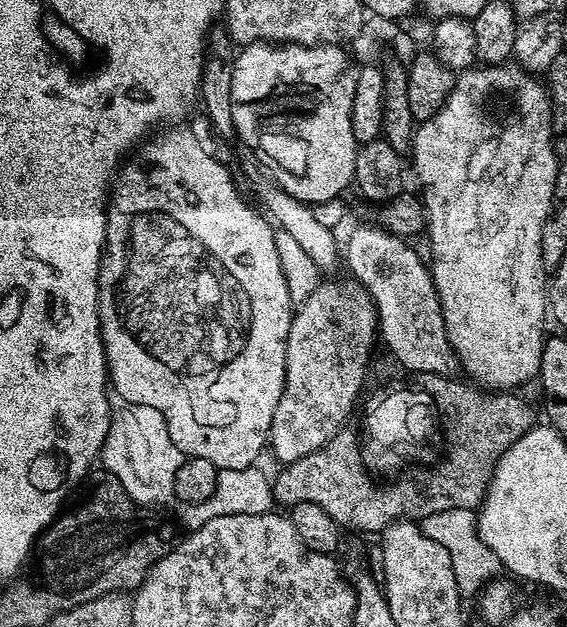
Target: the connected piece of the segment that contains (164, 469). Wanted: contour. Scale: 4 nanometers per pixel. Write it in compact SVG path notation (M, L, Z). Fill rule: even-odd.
M118 402L109 421L109 432L101 447L99 463L106 467L108 474L123 485L125 492L142 509L153 509L160 503L174 498L175 475L183 462L180 449L167 433L167 421L159 409L147 405Z

